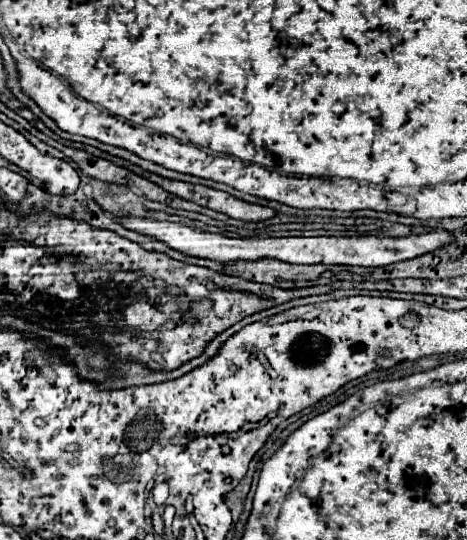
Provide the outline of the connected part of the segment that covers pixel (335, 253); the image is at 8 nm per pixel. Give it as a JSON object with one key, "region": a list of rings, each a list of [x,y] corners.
{"region":[[[118,217],[118,223],[130,231],[150,235],[170,249],[176,249],[184,255],[212,259],[218,263],[228,261],[258,261],[258,259],[278,259],[286,263],[334,263],[334,265],[360,265],[360,267],[384,267],[398,261],[408,261],[418,255],[430,253],[446,243],[450,243],[450,235],[446,231],[430,231],[424,235],[410,235],[410,237],[282,237],[282,239],[230,239],[216,233],[206,233],[192,229],[184,223],[170,223],[170,221],[154,221],[154,219],[140,219],[140,217]]]}

